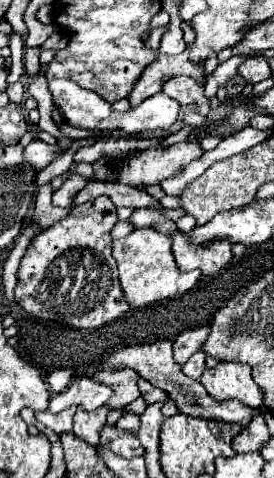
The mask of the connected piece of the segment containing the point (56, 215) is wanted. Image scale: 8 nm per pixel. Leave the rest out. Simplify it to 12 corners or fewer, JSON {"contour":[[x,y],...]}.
{"contour":[[50,183],[38,189],[32,223],[40,229],[68,215],[68,209],[54,207]]}

